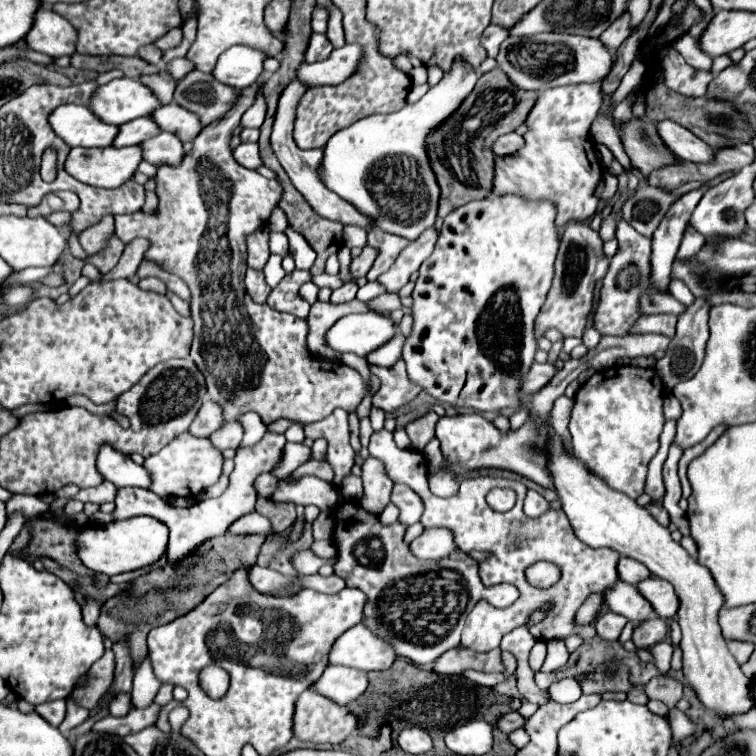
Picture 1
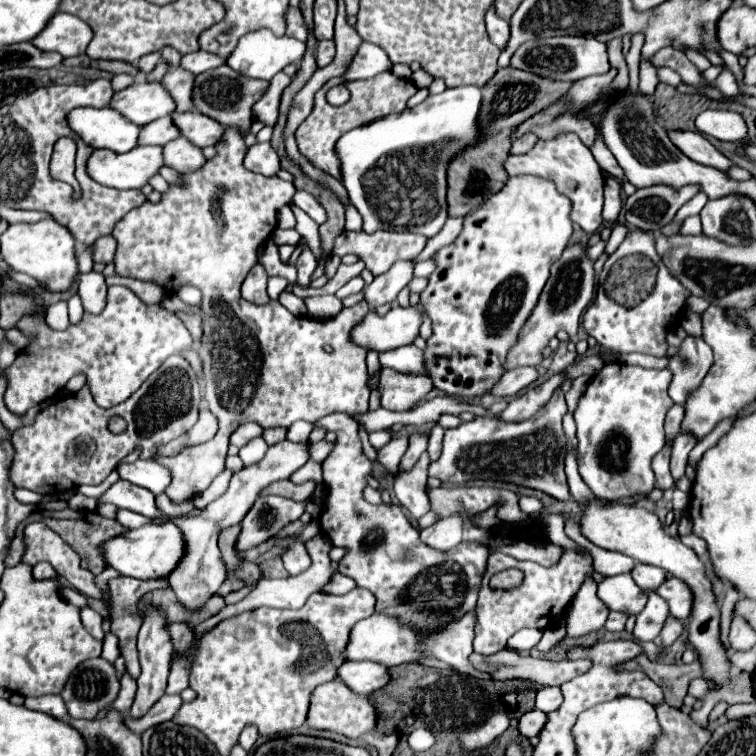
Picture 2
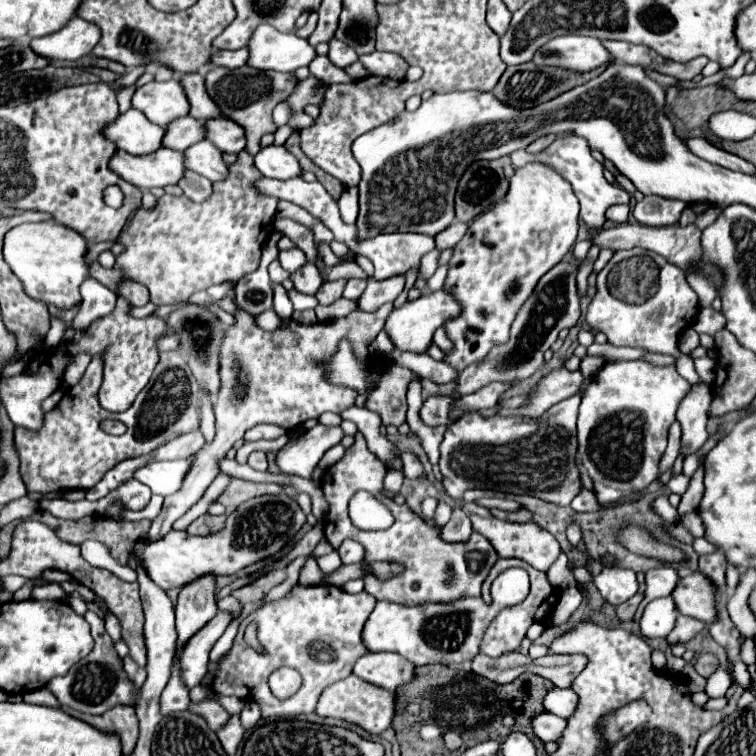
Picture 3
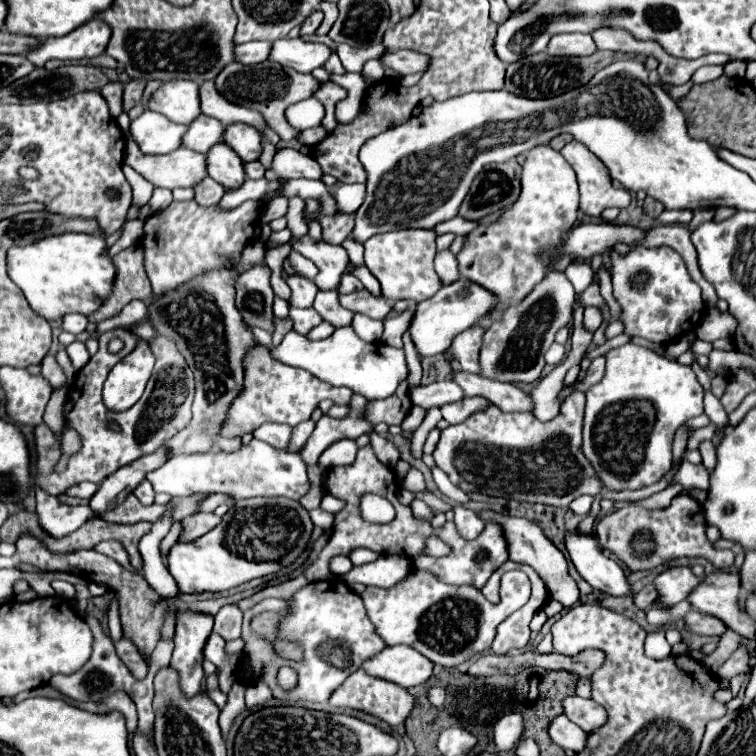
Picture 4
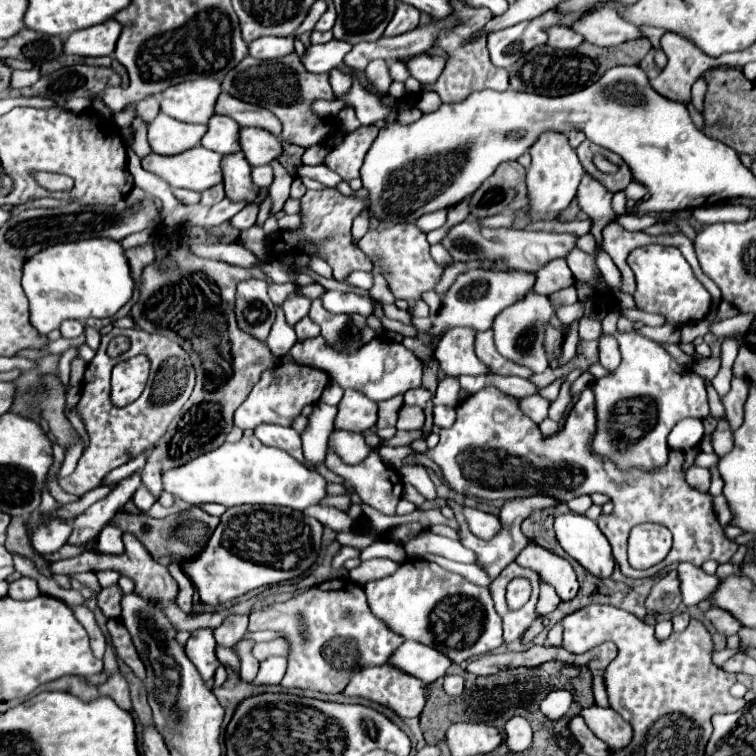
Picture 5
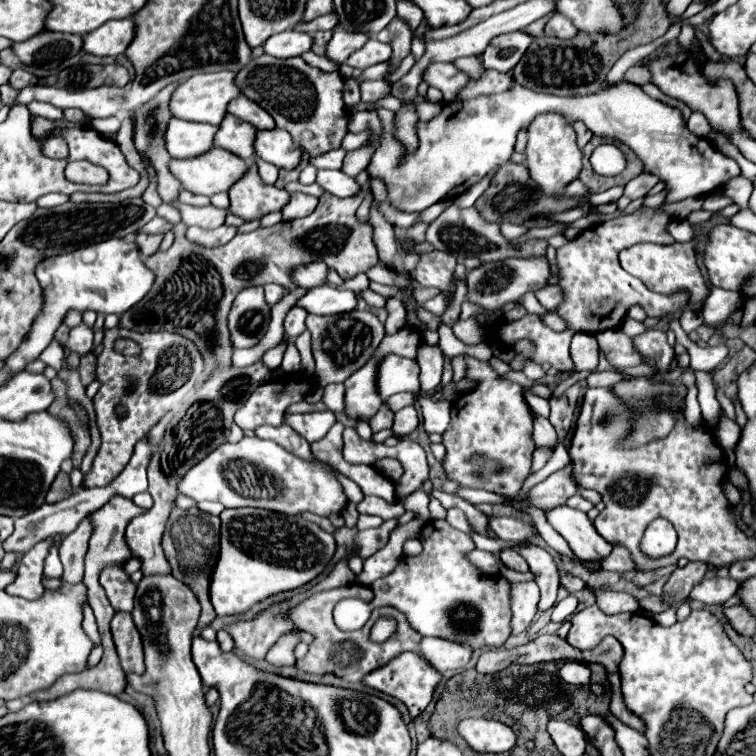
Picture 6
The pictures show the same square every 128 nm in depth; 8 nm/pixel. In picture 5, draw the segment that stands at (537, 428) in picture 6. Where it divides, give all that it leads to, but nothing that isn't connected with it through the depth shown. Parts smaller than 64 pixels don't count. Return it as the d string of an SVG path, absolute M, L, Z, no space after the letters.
M538 392L532 394L532 396L524 396L524 398L518 398L518 404L520 404L520 410L532 418L534 422L542 422L546 416L548 416L548 410L552 406L552 400L546 400L542 398Z

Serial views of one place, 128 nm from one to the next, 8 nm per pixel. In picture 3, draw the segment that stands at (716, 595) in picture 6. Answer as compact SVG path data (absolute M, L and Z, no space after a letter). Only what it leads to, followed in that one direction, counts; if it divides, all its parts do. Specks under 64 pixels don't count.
M658 566L644 574L644 582L646 582L644 600L639 604L633 617L635 622L639 622L644 608L650 600L672 594L672 588L678 584L678 574L676 574L676 568L672 568L672 566Z

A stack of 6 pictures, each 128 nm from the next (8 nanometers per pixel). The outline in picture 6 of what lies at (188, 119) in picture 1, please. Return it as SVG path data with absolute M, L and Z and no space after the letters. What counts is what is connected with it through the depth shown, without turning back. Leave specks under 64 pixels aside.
M280 128L258 130L254 140L254 154L278 168L296 168L302 148L292 142L292 136Z

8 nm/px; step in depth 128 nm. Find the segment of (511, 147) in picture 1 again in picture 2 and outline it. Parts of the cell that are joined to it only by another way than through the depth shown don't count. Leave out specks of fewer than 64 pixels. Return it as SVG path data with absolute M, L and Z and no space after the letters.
M522 134L520 138L516 138L514 142L512 142L512 148L510 148L510 154L524 154L524 152L528 152L534 144L536 144L536 136L534 134Z

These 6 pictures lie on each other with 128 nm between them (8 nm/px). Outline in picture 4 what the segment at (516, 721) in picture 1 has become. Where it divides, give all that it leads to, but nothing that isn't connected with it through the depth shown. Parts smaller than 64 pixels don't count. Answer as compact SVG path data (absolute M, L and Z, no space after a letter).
M556 716L550 726L548 726L548 734L552 738L554 744L558 744L560 748L568 750L568 752L580 752L584 748L584 742L586 742L586 732L572 724L566 716Z

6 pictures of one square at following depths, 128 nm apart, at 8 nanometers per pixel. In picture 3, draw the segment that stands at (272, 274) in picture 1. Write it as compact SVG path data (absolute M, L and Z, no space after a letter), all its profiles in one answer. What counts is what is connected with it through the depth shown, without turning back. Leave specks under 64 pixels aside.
M274 284L274 310L282 318L292 316L292 302L288 300L288 292L282 284Z

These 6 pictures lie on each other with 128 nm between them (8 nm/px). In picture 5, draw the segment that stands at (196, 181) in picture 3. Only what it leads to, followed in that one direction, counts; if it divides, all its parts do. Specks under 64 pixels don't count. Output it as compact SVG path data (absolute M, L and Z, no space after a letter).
M216 184L216 186L212 186L212 188L208 188L208 190L204 190L202 192L202 204L204 206L214 206L214 204L218 204L220 200L224 198L224 186L222 184Z

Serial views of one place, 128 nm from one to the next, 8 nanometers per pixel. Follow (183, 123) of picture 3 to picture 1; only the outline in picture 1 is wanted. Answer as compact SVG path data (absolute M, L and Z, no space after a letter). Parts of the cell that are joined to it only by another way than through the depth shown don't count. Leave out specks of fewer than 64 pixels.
M136 118L118 126L114 146L140 144L140 140L146 140L148 136L156 136L156 132L160 132L160 128L150 118Z

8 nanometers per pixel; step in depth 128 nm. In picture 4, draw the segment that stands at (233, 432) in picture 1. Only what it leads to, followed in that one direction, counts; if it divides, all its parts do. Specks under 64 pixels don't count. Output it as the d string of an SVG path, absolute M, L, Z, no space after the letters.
M262 424L252 434L254 434L254 438L258 438L274 448L286 448L290 434L292 434L292 428L288 428L286 424Z

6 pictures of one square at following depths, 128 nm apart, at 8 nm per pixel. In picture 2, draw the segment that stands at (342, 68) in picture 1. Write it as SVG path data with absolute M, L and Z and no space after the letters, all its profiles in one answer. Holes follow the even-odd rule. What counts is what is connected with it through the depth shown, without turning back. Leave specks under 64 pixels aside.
M362 42L358 52L354 54L352 62L346 66L346 72L342 74L342 80L346 84L346 82L352 82L352 80L372 78L378 72L384 72L388 68L392 68L392 62L388 60L386 52L382 48L378 48L376 44ZM344 84L333 87L328 91L328 102L334 106L339 106L346 103L350 98L348 89Z

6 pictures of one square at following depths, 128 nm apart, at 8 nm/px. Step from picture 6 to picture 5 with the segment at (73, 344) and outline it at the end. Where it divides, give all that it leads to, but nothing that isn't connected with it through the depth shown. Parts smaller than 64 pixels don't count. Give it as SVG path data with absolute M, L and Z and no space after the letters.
M78 346L71 347L63 352L58 362L59 379L62 384L68 385L70 379L70 366L74 358L77 357Z

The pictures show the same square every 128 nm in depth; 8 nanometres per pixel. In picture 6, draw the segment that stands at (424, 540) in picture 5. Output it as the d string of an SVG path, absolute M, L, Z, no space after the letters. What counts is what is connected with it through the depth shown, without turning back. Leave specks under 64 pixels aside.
M470 550L470 552L466 552L466 558L474 564L474 566L478 566L480 570L486 570L486 572L490 572L490 574L502 574L502 576L506 576L508 580L530 580L532 578L532 574L528 572L528 574L518 574L518 572L514 572L514 570L510 570L510 568L504 568L504 564L502 564L502 560L496 556L496 554L492 554L492 552L486 552L486 550Z

